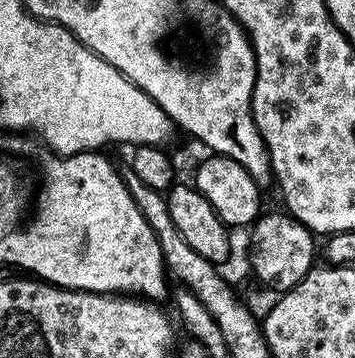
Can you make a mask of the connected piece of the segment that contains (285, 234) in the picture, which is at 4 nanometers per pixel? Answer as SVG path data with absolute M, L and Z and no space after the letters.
M268 213L256 218L251 226L252 232L252 269L260 281L265 281L275 291L293 289L307 273L314 268L318 257L318 245L315 245L314 234L300 221L291 215Z

